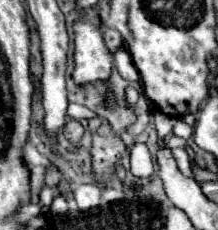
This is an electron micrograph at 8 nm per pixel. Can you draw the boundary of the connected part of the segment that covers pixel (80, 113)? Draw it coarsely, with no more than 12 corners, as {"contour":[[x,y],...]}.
{"contour":[[69,104],[67,114],[75,120],[89,120],[97,114],[87,106]]}

